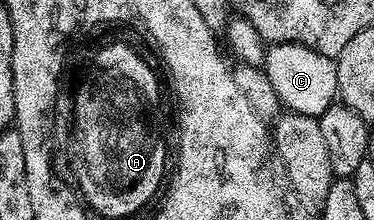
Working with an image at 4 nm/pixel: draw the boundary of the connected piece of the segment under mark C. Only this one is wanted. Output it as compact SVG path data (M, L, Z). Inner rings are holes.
M278 42L265 52L263 67L275 96L279 96L286 111L320 119L327 108L334 105L337 93L337 64L334 59L323 56L298 42Z

